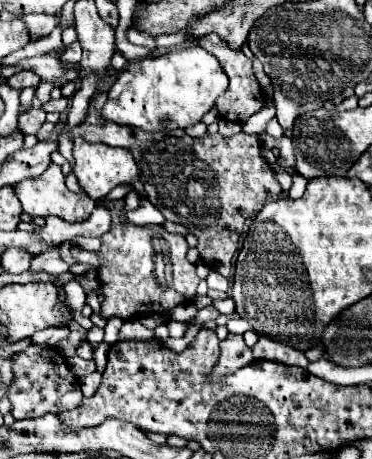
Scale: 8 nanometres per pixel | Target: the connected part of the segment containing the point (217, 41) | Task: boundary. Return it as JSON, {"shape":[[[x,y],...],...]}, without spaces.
{"shape":[[[210,34],[210,36],[200,36],[200,38],[198,38],[198,44],[200,44],[206,52],[210,52],[210,54],[214,54],[214,56],[218,58],[218,62],[222,64],[226,76],[230,78],[228,90],[216,100],[216,108],[218,108],[220,116],[222,116],[224,120],[242,124],[242,122],[246,122],[252,114],[260,112],[262,106],[264,106],[264,94],[262,94],[262,88],[260,88],[258,80],[256,80],[256,76],[254,76],[252,60],[246,58],[242,50],[238,50],[238,52],[230,50],[226,43],[222,41],[222,38],[220,38],[220,36],[214,36],[214,34]]]}

